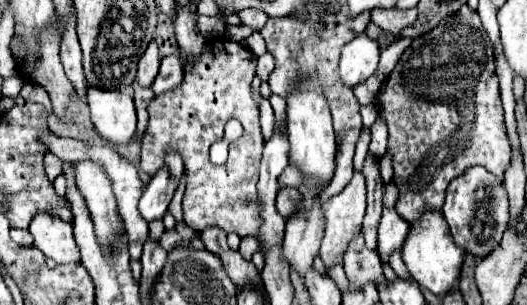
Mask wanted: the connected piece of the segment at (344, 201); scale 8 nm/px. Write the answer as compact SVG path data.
M355 172L353 180L347 184L347 188L323 204L325 236L323 236L323 242L321 242L321 258L323 258L325 266L333 266L335 262L341 262L343 260L341 256L347 249L349 240L361 232L367 207L366 194L366 182L363 172Z

